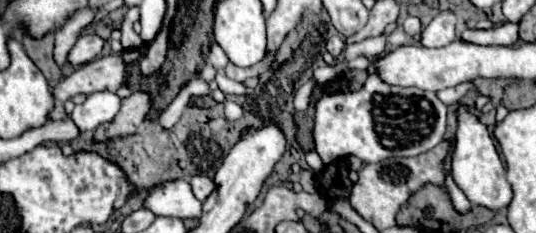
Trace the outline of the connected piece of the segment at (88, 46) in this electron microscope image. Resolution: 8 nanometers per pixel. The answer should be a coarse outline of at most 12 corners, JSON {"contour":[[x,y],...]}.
{"contour":[[81,35],[69,63],[83,65],[103,51],[99,35]]}

